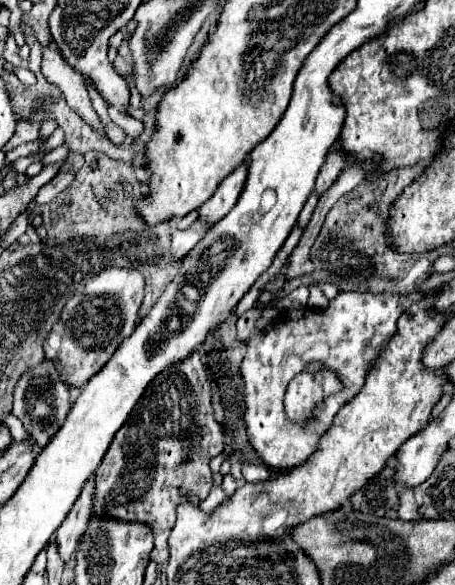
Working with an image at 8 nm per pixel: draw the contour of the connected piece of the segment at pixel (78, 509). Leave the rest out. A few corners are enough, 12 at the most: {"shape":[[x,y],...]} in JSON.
{"shape":[[95,476],[85,482],[77,502],[55,532],[65,562],[91,518]]}

